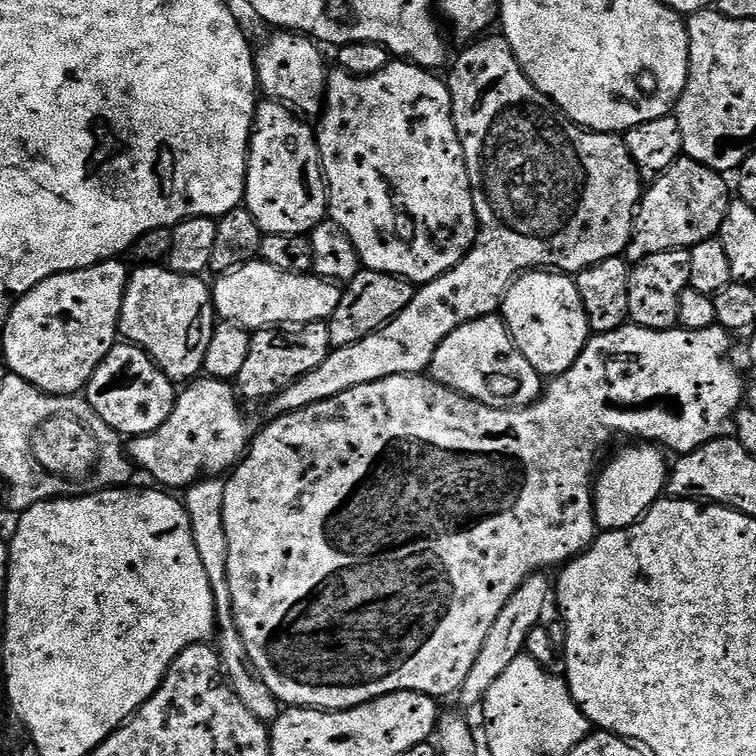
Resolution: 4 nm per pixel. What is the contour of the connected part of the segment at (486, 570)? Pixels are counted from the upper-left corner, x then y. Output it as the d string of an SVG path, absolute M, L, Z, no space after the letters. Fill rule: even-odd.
M629 322L629 323L627 323L627 324L625 324L625 325L624 325L624 327L623 327L623 328L619 328L619 329L618 329L618 330L610 330L610 331L609 331L609 332L598 332L598 333L595 333L595 335L593 335L593 336L592 336L592 337L591 337L591 339L589 339L589 342L588 342L588 345L586 345L586 346L585 346L585 347L584 347L584 349L583 349L583 350L582 350L582 354L578 354L578 358L577 358L577 359L576 359L576 361L575 361L575 362L574 362L574 366L570 366L570 370L566 370L566 371L565 371L565 372L563 372L563 374L561 374L561 375L560 375L560 376L557 376L557 377L555 377L555 378L552 378L552 379L549 379L549 380L548 380L548 381L547 381L547 384L546 384L546 387L545 387L545 388L544 388L544 389L543 389L543 392L542 392L542 395L541 395L541 397L540 397L540 399L539 399L539 400L535 400L535 401L534 401L534 403L533 403L533 404L529 404L529 405L528 405L528 407L526 407L526 408L491 408L491 407L490 407L490 406L486 406L486 405L485 405L485 404L483 404L483 403L482 403L482 402L478 402L478 401L477 401L477 400L471 400L471 398L469 398L469 396L464 396L464 395L463 395L463 394L461 394L461 393L460 393L460 392L455 392L455 391L454 391L454 390L453 390L453 388L447 388L447 386L446 386L446 385L445 385L445 384L439 384L439 382L438 382L438 381L436 381L436 380L433 380L433 379L432 379L432 377L431 377L431 375L428 375L428 374L417 374L417 375L414 375L414 376L391 376L391 377L390 377L390 378L382 378L382 379L381 379L381 380L375 380L375 381L374 381L374 382L366 382L366 383L365 383L365 384L363 384L363 385L362 385L362 386L354 386L354 387L353 387L353 388L351 388L351 389L350 389L350 390L342 390L342 394L334 394L334 398L326 398L326 399L325 399L325 400L323 400L323 401L322 401L322 402L314 402L314 403L313 403L313 404L311 404L311 405L310 405L310 406L306 406L306 407L305 407L305 408L303 408L303 409L302 409L302 410L298 410L298 411L297 411L297 412L287 412L287 413L286 413L286 414L285 414L285 416L278 416L278 417L275 417L275 418L272 418L272 419L269 419L269 421L270 421L270 422L269 422L269 424L268 424L268 425L266 425L266 426L265 426L265 428L264 428L264 429L262 429L262 430L261 430L261 432L260 432L260 429L259 429L259 431L257 431L257 432L256 432L256 433L255 433L255 435L253 435L253 437L252 437L252 443L251 443L251 444L249 444L249 446L248 446L248 451L247 451L247 452L245 452L245 453L244 453L244 455L243 455L243 457L242 457L242 459L241 459L241 460L240 460L240 461L239 461L239 463L237 463L237 464L236 464L236 465L235 465L235 467L233 467L233 468L232 468L232 469L231 469L231 472L230 472L230 475L229 475L229 476L228 476L228 477L227 477L227 479L225 479L225 480L224 480L224 497L223 497L223 498L222 498L222 526L223 526L223 527L224 527L224 530L225 530L225 532L226 532L226 550L227 550L227 551L228 551L228 557L227 557L227 558L226 558L226 578L227 578L227 579L228 579L228 585L229 585L229 586L230 586L230 598L231 598L231 599L232 599L232 606L233 606L233 622L235 622L235 623L236 623L236 628L237 628L237 629L238 629L238 630L239 630L239 632L240 632L240 640L241 640L241 641L242 641L242 642L243 642L243 644L244 644L244 646L245 646L245 652L246 652L246 654L247 654L247 655L248 655L248 663L249 663L249 664L251 664L251 667L252 667L252 668L253 668L253 669L254 669L254 672L255 672L255 674L256 674L256 676L258 676L258 677L259 677L259 678L260 678L260 680L261 680L261 681L262 681L262 683L264 683L264 684L265 684L265 685L266 685L266 686L268 686L268 687L269 687L269 690L271 690L271 692L272 692L272 693L273 693L273 695L275 695L275 696L276 696L276 698L277 698L277 699L278 699L278 701L279 701L279 703L280 703L280 704L281 704L281 705L284 705L284 706L291 706L291 707L294 707L294 708L322 708L322 709L324 709L324 711L325 711L325 712L340 712L340 711L341 711L341 710L342 710L342 709L343 709L343 708L353 708L353 707L354 707L354 706L358 706L358 705L359 705L359 704L365 704L365 703L366 703L366 702L370 702L370 701L371 701L371 700L376 700L376 699L377 699L377 698L379 698L379 696L385 696L385 695L386 695L386 694L390 694L390 693L391 693L391 692L421 692L421 693L422 693L422 694L426 694L426 695L427 695L427 696L430 696L430 697L433 697L433 698L441 698L441 697L440 697L440 696L448 696L448 695L450 695L450 694L451 694L451 692L452 692L452 695L453 695L453 694L456 694L456 693L459 693L459 690L460 690L460 687L462 687L462 685L464 685L464 683L465 683L465 682L466 682L466 674L470 674L470 670L471 670L471 669L472 669L472 668L473 668L473 667L474 667L474 658L478 658L478 650L482 650L482 642L486 642L486 634L490 634L490 626L494 626L494 618L498 618L498 614L500 614L500 613L501 613L501 612L502 612L502 606L504 606L504 605L505 605L505 604L506 604L506 602L508 602L508 601L509 601L509 600L510 600L510 598L511 598L511 597L512 597L512 594L513 594L513 592L514 592L514 590L516 590L516 589L517 589L517 588L518 588L518 586L519 586L519 585L520 585L520 584L521 584L521 582L522 582L522 581L523 581L523 580L525 580L525 578L527 578L527 577L528 577L528 576L531 576L531 575L533 575L533 574L536 574L536 573L539 573L539 572L540 572L540 571L541 571L541 570L548 570L548 569L544 569L544 568L552 568L552 567L554 567L554 568L553 568L553 569L555 569L555 568L556 568L556 567L557 567L557 566L563 566L563 565L565 565L565 564L567 564L567 563L568 563L568 561L569 561L569 560L571 560L571 559L572 559L572 557L574 557L574 556L579 556L579 555L580 555L580 553L581 553L581 552L583 552L583 551L584 551L584 549L585 549L585 548L587 548L587 547L588 547L588 545L589 545L589 544L591 544L591 543L592 543L592 541L593 541L593 540L595 540L595 539L596 539L596 537L597 537L597 535L598 535L598 529L597 529L597 526L596 526L596 514L595 514L595 512L593 512L593 510L592 510L592 490L593 490L593 487L594 487L594 477L595 477L595 476L596 476L596 475L597 475L597 472L598 472L598 465L599 465L599 464L600 464L600 463L601 463L601 460L600 460L600 451L602 451L602 450L603 450L603 448L604 448L604 447L606 447L606 446L607 446L607 444L608 444L608 443L610 443L610 442L611 442L611 440L612 440L612 439L614 439L614 438L615 438L615 436L616 436L616 432L621 432L621 434L622 434L622 435L624 435L624 436L632 436L632 437L628 437L628 438L635 438L635 439L636 439L636 440L637 440L637 441L640 441L640 442L651 442L651 443L653 443L653 444L655 444L655 445L657 445L657 446L659 446L659 447L660 447L660 448L661 448L661 449L664 449L664 450L667 450L667 451L668 451L668 452L669 452L669 453L671 453L671 452L670 452L670 451L672 451L672 452L676 452L676 453L675 453L675 454L683 454L683 453L685 453L685 452L692 452L692 451L693 451L693 450L695 450L695 448L701 448L701 447L702 447L702 446L703 446L703 444L708 444L708 443L709 443L709 442L711 442L711 440L714 440L714 439L717 439L717 437L719 437L719 436L720 436L720 435L721 435L721 433L723 433L723 432L720 432L720 431L722 431L722 430L723 430L723 428L724 428L724 423L726 423L726 422L727 422L727 420L728 420L728 423L729 423L729 421L731 421L731 420L732 420L732 419L733 419L733 417L735 417L735 415L736 415L736 413L737 413L737 411L738 411L738 409L739 409L739 408L740 408L740 407L741 407L741 405L743 405L743 404L744 404L744 403L745 403L745 400L746 400L746 383L745 383L745 384L744 384L744 380L745 380L745 377L744 377L744 376L743 376L743 375L742 375L742 372L741 372L741 376L742 376L742 377L740 377L740 372L739 372L739 370L738 370L738 369L736 369L736 368L735 368L735 366L734 366L734 365L732 365L732 360L731 360L731 358L730 358L730 357L728 357L728 355L730 355L730 354L731 354L731 352L732 352L732 340L734 340L734 336L733 336L733 333L731 333L731 332L729 332L729 331L728 331L728 329L726 329L726 328L722 328L722 327L719 327L719 326L713 326L713 327L710 327L710 328L682 328L682 327L679 327L679 326L677 326L677 327L675 327L675 328L643 328L643 327L642 327L642 326L638 326L638 325L637 325L637 324L634 324L634 323L631 323L631 322Z

